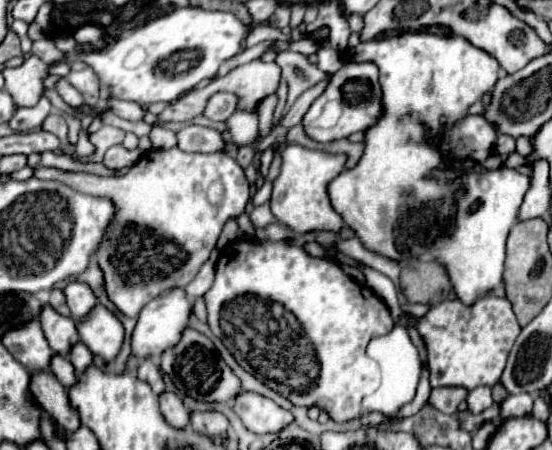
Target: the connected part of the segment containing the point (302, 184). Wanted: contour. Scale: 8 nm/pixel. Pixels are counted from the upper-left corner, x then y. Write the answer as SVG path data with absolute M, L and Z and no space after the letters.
M285 145L281 149L281 171L279 177L273 181L273 197L271 197L271 211L273 215L289 229L297 233L307 231L333 231L339 233L343 219L331 207L327 197L327 185L343 171L347 155L343 153L327 153L317 149L307 149L301 145Z

